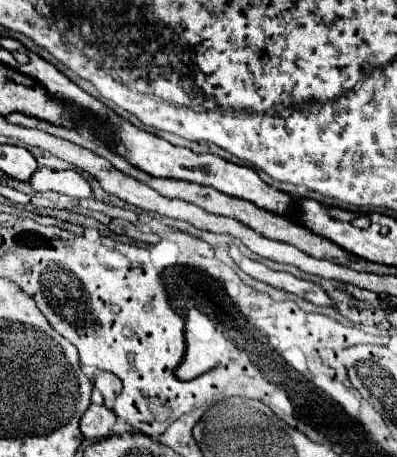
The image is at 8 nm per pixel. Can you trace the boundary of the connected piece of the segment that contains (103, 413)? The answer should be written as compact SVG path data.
M91 404L81 418L81 434L89 440L105 438L105 436L111 434L111 430L115 426L115 420L117 418L115 418L111 408Z

